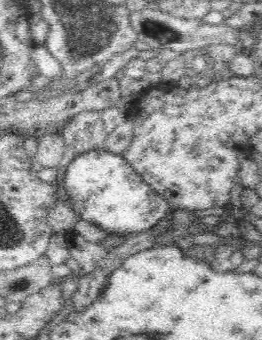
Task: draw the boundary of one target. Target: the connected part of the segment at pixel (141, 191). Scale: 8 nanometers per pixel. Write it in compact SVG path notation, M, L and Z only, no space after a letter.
M104 147L76 155L76 159L73 159L66 169L64 189L68 193L66 197L70 197L72 207L77 214L80 213L81 219L89 221L109 235L142 233L158 225L171 212L170 204L166 201L166 198L152 189L152 186L149 186L132 168L128 160L124 159L121 154L114 154Z

